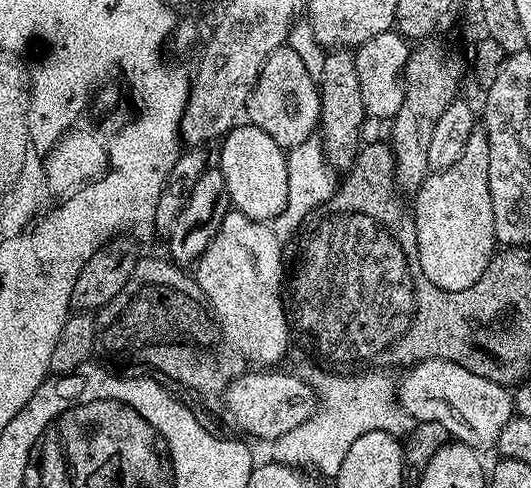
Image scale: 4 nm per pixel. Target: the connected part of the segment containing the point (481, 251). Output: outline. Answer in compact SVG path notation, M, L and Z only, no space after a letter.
M483 130L470 133L466 153L454 161L454 165L429 173L414 193L414 199L418 261L422 265L422 273L426 273L438 289L470 289L470 285L486 273L498 247L494 205L490 197L490 145Z

